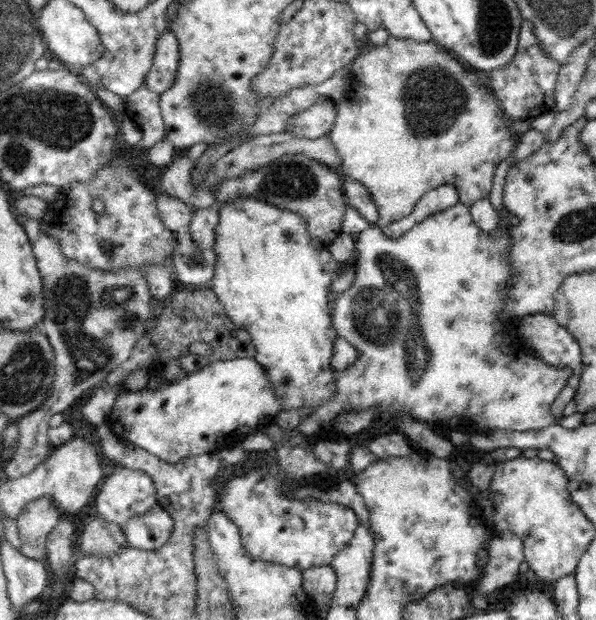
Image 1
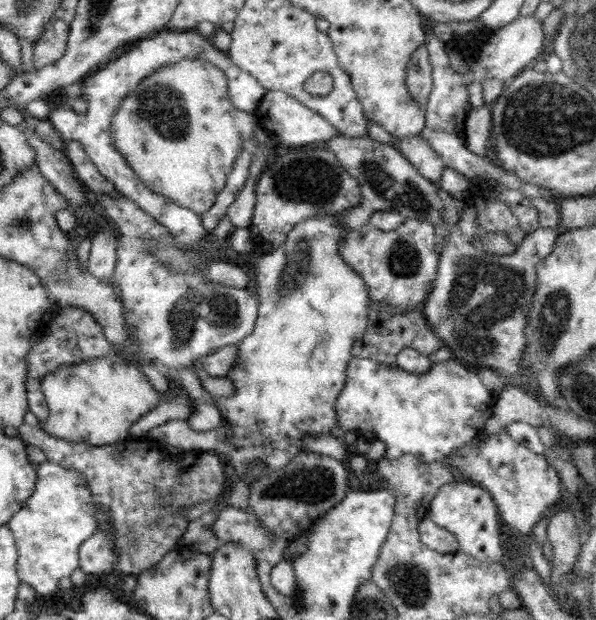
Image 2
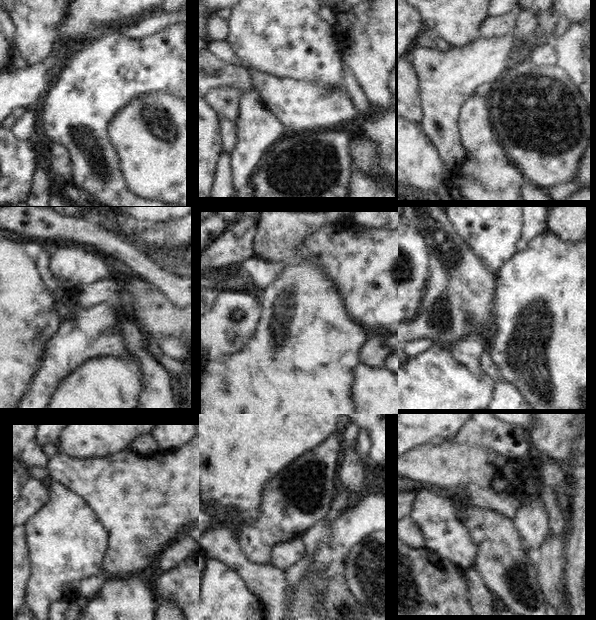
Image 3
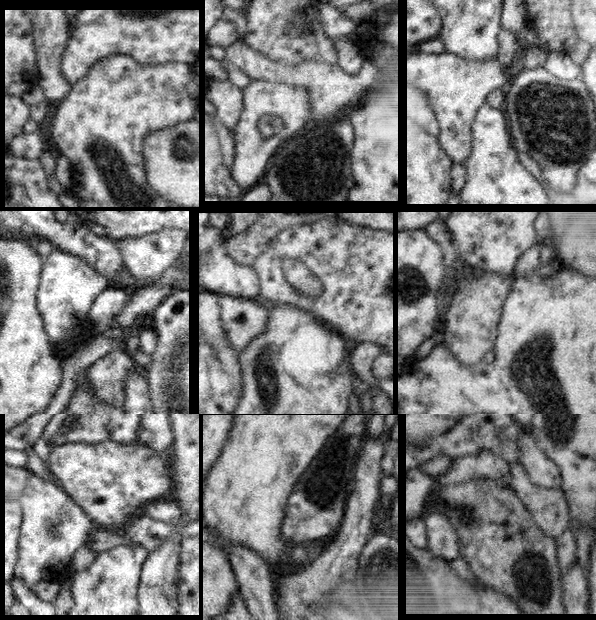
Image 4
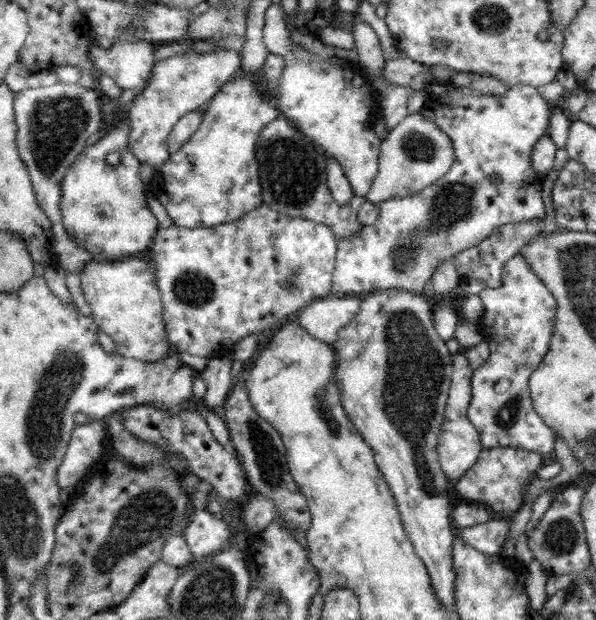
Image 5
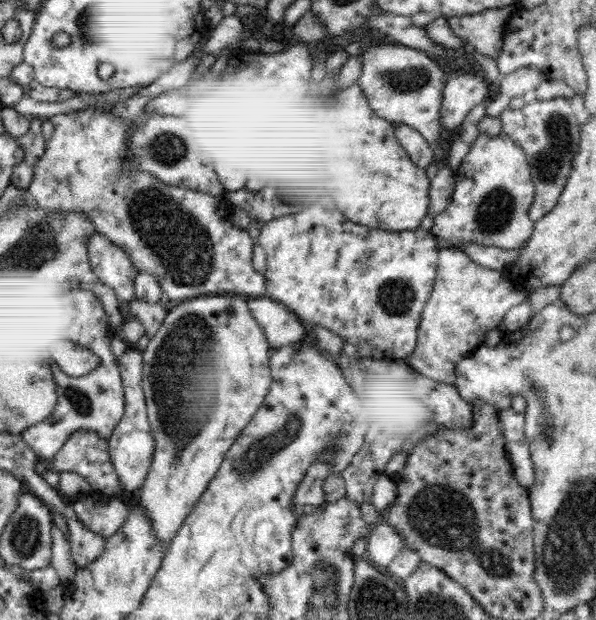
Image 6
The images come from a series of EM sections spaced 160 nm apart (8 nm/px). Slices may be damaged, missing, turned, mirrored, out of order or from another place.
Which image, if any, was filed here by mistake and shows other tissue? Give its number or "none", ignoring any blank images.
none

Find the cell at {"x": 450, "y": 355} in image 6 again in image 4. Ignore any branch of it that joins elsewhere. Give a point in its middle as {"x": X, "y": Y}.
{"x": 472, "y": 322}

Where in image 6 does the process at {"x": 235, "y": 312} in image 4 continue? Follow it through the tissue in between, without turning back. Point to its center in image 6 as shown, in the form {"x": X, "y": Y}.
{"x": 282, "y": 328}

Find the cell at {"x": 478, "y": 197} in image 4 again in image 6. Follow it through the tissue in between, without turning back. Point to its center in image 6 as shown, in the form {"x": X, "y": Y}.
{"x": 491, "y": 206}

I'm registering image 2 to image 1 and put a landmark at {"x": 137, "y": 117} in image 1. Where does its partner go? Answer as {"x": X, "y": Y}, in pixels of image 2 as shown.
{"x": 458, "y": 117}

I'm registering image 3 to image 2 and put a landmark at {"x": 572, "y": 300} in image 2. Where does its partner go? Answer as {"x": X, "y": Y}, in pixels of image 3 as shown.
{"x": 562, "y": 295}

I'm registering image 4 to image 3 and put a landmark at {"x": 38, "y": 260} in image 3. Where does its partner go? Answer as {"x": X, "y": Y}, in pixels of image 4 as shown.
{"x": 36, "y": 270}

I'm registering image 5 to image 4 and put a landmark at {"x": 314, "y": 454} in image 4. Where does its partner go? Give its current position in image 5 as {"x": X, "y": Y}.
{"x": 285, "y": 453}

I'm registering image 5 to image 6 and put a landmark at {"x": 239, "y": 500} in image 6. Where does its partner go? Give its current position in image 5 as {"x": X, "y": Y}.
{"x": 356, "y": 500}

